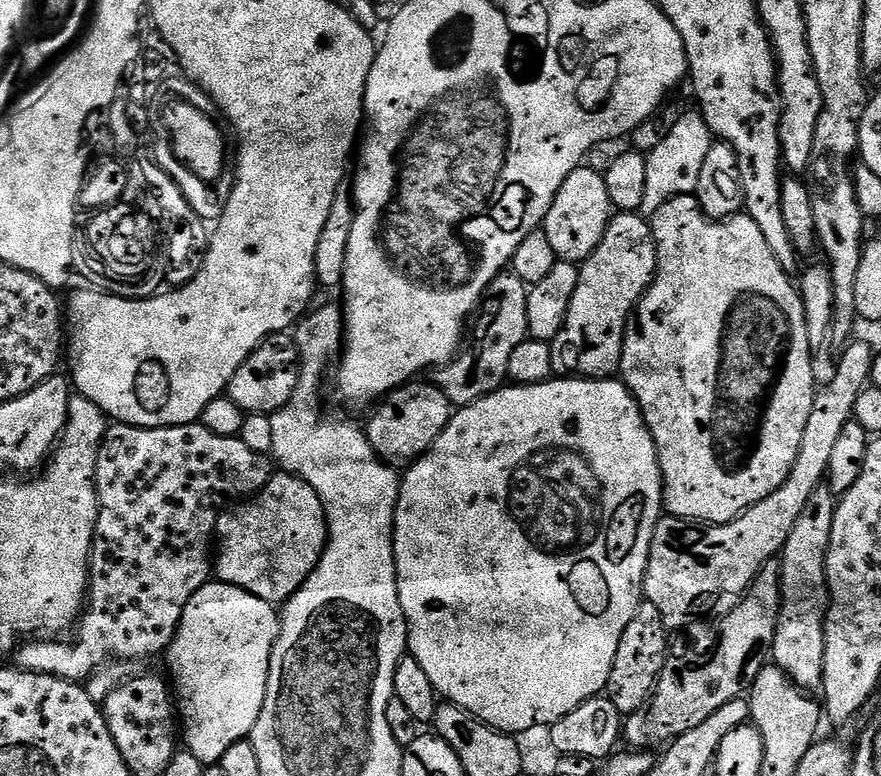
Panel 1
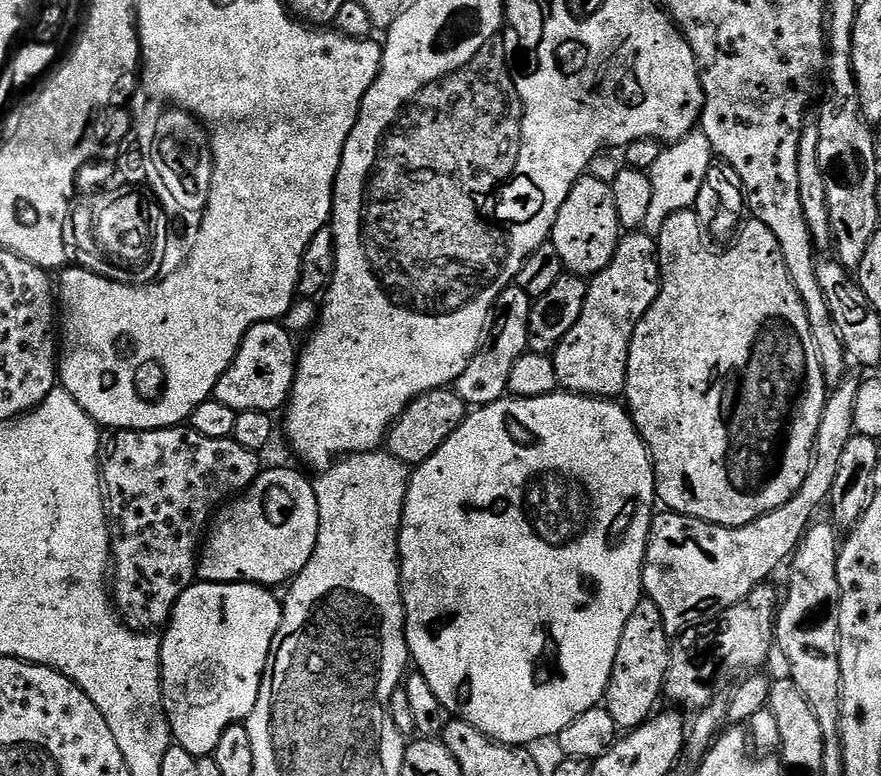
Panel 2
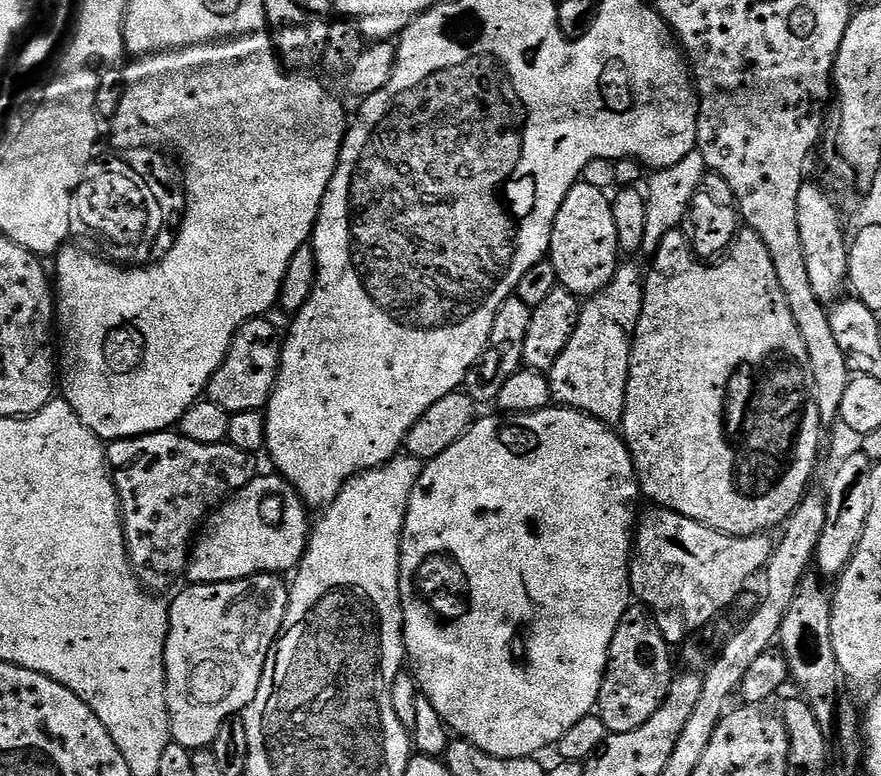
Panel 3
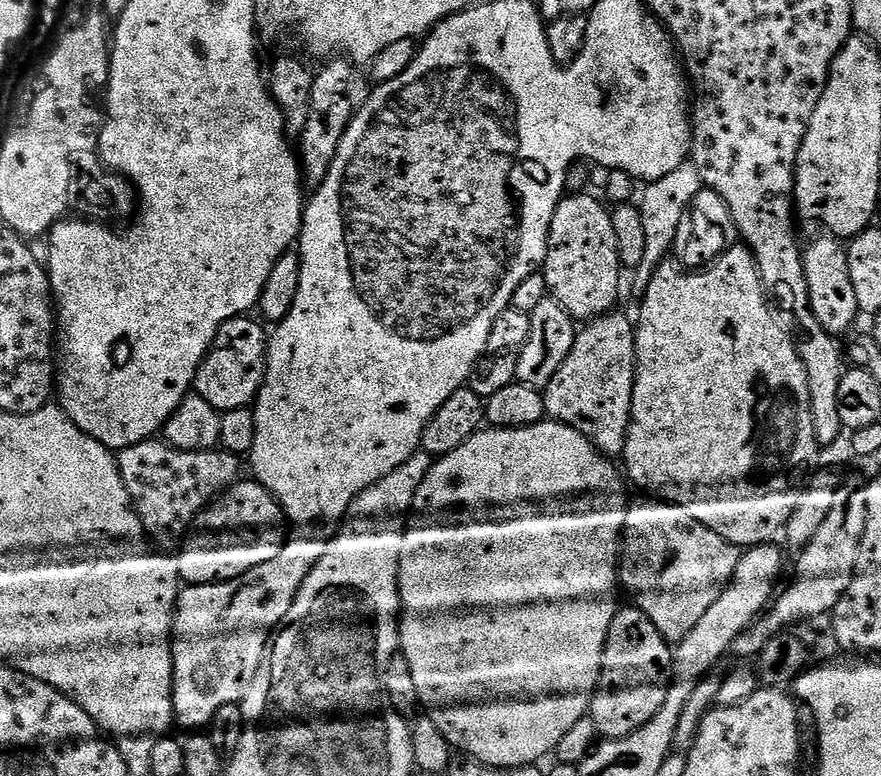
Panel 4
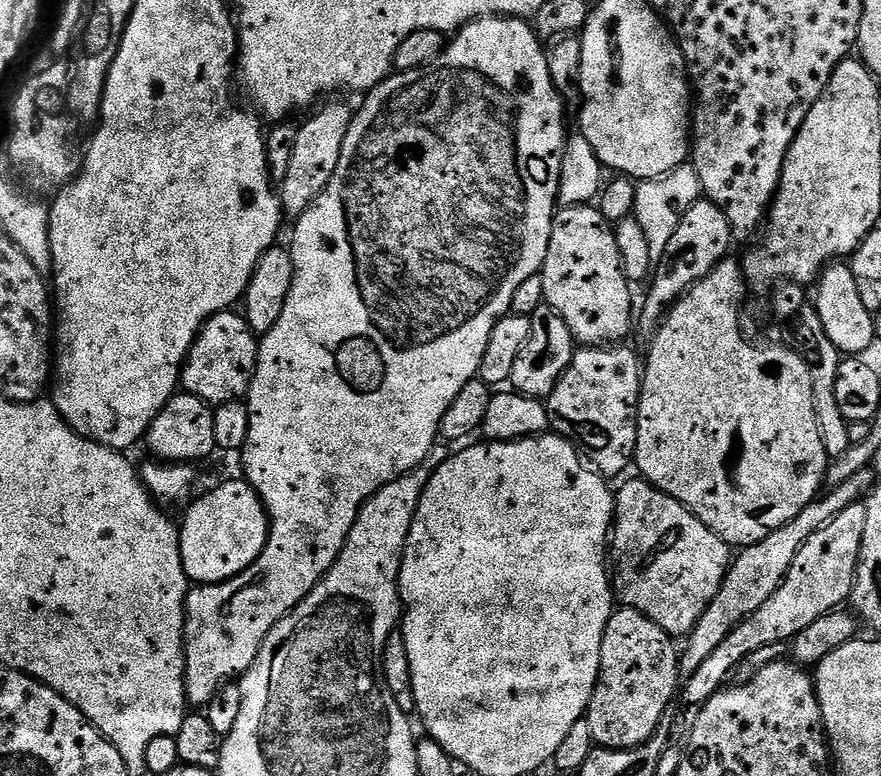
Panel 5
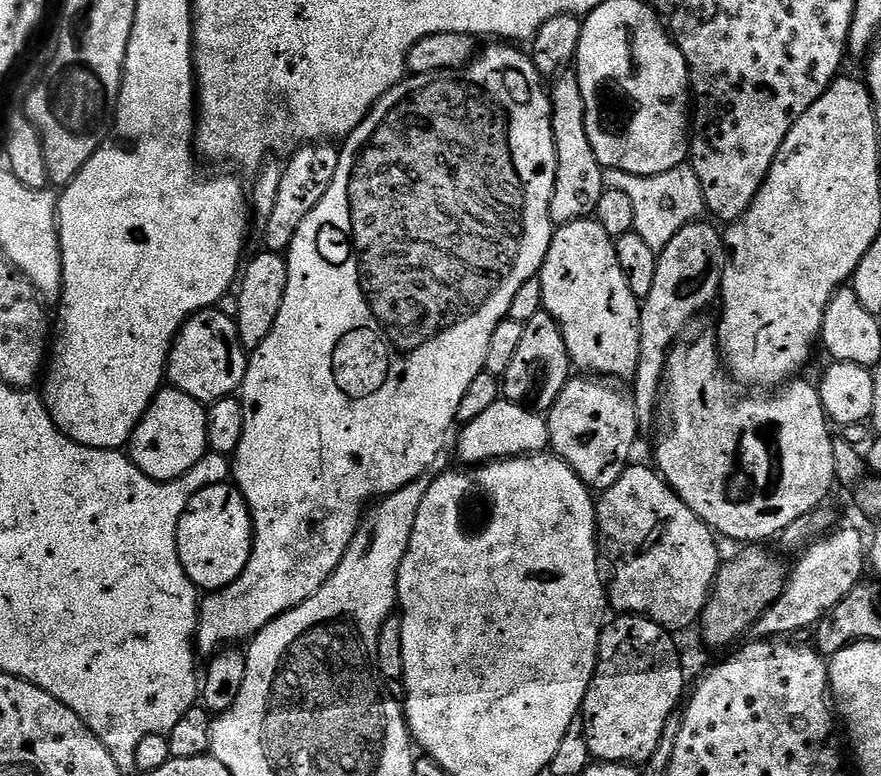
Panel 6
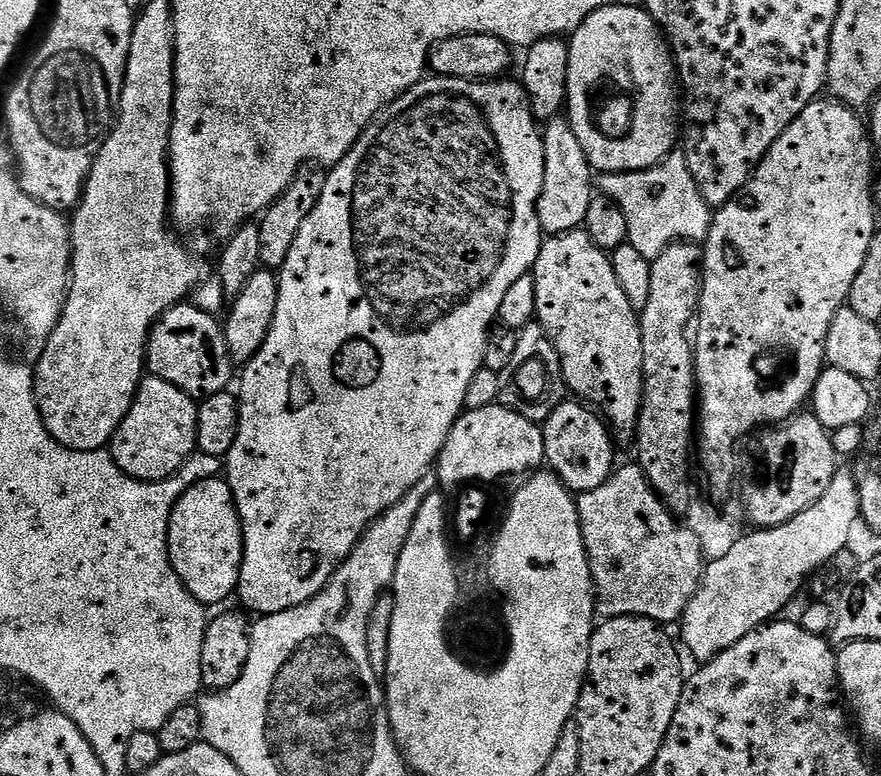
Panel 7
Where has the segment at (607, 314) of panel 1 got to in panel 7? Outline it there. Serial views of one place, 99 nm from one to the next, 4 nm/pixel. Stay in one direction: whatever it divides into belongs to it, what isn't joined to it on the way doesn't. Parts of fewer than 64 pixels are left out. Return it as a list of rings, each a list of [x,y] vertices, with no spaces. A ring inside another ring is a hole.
[[[568,398],[558,405],[548,420],[543,421],[542,427],[547,467],[556,473],[569,492],[579,494],[598,490],[598,486],[602,486],[602,482],[612,476],[618,464],[618,444],[611,427],[599,411],[593,410],[587,403]]]

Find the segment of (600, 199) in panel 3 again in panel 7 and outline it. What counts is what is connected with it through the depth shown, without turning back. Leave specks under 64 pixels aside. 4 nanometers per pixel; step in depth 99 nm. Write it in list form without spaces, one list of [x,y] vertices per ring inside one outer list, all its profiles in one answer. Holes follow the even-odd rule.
[[[583,230],[548,236],[540,245],[536,266],[530,275],[536,280],[536,320],[556,347],[567,391],[589,405],[598,406],[617,441],[635,441],[644,397],[640,317],[630,302],[626,302],[618,278],[614,278],[609,253],[596,245]]]

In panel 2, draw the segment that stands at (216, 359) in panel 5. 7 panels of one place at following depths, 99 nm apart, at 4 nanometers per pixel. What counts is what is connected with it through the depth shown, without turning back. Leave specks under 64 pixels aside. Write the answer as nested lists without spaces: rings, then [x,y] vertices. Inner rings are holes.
[[[275,320],[252,324],[236,351],[234,362],[216,384],[214,399],[235,412],[266,412],[276,414],[283,409],[292,395],[298,367],[298,344],[292,341],[283,323]]]

